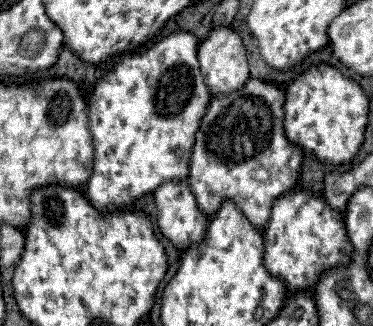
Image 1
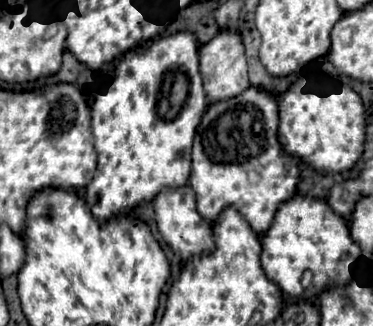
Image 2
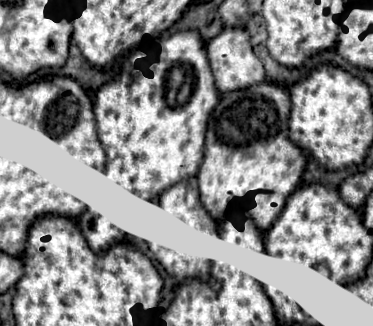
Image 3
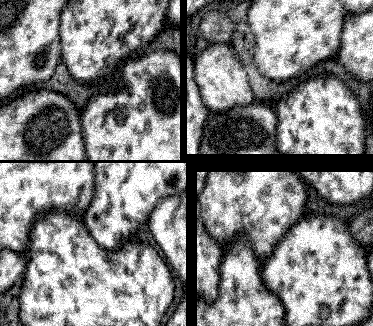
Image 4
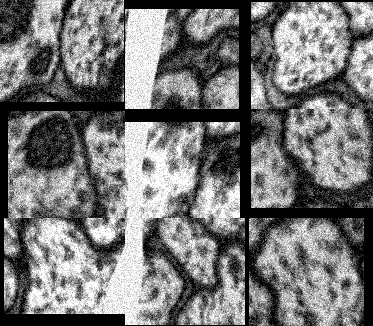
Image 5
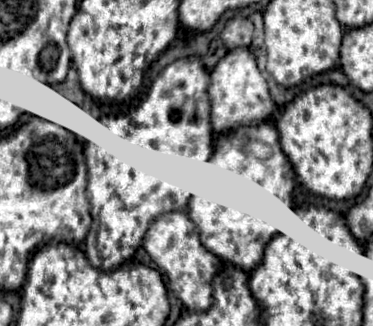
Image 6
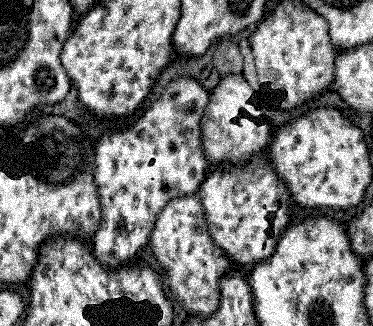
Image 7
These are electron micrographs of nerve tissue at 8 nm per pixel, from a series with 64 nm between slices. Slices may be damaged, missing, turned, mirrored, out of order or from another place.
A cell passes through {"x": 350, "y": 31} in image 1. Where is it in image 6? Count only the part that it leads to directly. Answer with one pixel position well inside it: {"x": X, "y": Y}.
{"x": 370, "y": 59}

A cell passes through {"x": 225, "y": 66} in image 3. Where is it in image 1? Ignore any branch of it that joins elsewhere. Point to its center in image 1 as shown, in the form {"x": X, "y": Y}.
{"x": 223, "y": 60}

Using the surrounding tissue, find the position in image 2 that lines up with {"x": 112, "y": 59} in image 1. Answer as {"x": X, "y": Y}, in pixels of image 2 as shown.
{"x": 113, "y": 57}

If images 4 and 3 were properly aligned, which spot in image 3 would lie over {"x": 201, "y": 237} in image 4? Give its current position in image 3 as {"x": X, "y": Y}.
{"x": 199, "y": 218}

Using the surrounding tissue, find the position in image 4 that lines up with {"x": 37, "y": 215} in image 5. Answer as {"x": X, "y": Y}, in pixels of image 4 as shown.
{"x": 42, "y": 213}

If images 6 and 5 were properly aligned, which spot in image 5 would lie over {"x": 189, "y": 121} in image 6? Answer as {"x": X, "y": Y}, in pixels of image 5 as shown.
{"x": 182, "y": 144}

